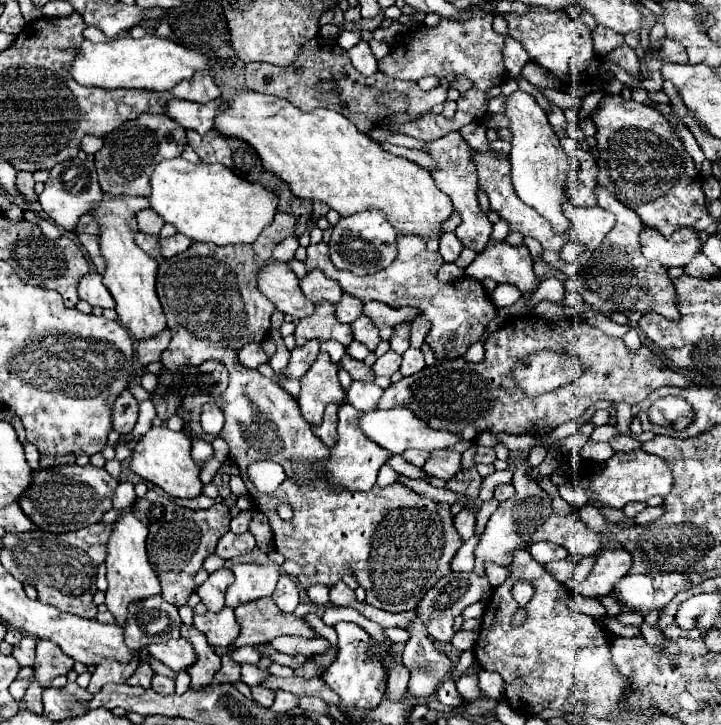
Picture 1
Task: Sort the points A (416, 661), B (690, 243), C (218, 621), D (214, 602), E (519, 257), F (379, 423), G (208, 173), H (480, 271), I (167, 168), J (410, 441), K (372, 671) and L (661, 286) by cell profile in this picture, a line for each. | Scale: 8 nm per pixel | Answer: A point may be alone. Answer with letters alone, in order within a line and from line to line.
A
B
C
D
E H
F J
G I
K
L

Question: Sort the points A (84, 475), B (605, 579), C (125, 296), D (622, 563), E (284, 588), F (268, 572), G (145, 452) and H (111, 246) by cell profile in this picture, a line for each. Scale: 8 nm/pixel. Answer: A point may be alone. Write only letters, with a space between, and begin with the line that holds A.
A
B D
C H
E
F
G

